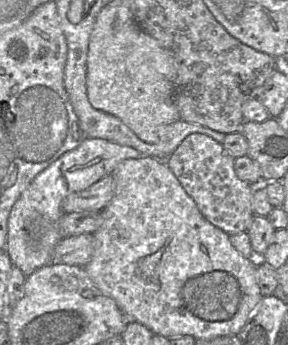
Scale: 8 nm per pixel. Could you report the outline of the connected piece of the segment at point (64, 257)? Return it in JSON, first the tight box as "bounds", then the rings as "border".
{"bounds":[52,233,92,267],"border":[[[92,233],[63,237],[55,247],[52,263],[84,267],[91,258],[92,250]]]}

